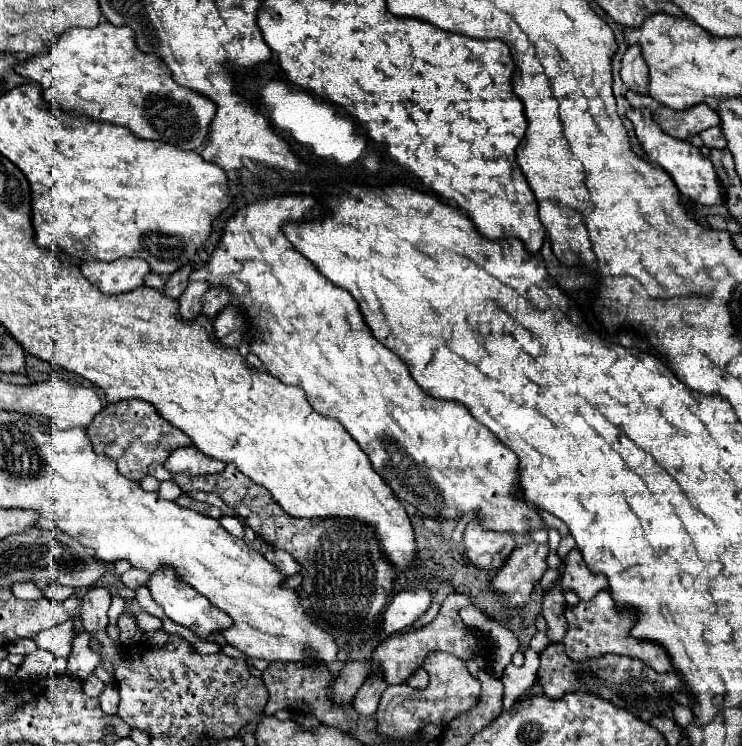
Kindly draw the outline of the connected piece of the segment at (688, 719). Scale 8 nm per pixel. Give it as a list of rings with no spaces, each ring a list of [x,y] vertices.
[[[675,705],[675,707],[673,707],[673,713],[675,713],[675,721],[677,721],[677,725],[683,727],[683,729],[695,721],[693,711],[687,709],[687,707],[683,707],[683,705]]]

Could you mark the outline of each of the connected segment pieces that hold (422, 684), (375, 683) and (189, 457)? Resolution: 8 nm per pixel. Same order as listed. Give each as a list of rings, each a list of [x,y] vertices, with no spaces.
[[[417,669],[417,675],[409,677],[409,681],[407,681],[407,685],[415,687],[415,689],[425,689],[427,683],[429,683],[429,675],[425,669]]]
[[[373,675],[355,695],[353,699],[353,707],[355,711],[359,711],[361,715],[365,717],[371,717],[375,711],[377,711],[377,703],[379,703],[379,697],[381,693],[385,691],[387,683],[379,677],[379,675]]]
[[[179,447],[169,455],[165,469],[169,473],[183,473],[183,475],[213,475],[221,473],[225,469],[225,463],[203,455],[195,447]]]

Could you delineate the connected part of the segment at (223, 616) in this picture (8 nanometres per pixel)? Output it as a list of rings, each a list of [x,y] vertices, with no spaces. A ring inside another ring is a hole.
[[[157,571],[157,573],[153,573],[151,579],[149,579],[149,583],[147,583],[147,587],[149,587],[153,599],[163,607],[163,611],[165,611],[165,615],[169,619],[173,619],[175,623],[183,625],[185,629],[189,629],[191,633],[195,633],[199,639],[207,639],[207,637],[211,637],[215,633],[221,633],[225,627],[231,627],[231,623],[233,623],[233,619],[227,613],[219,611],[217,607],[211,607],[209,599],[205,599],[203,595],[199,595],[189,585],[181,583],[175,577],[173,571]]]

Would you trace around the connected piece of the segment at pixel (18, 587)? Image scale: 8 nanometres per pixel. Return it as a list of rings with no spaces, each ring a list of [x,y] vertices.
[[[31,581],[16,583],[11,590],[17,599],[23,599],[23,601],[33,601],[33,599],[43,597],[43,591],[39,587],[35,587]]]

